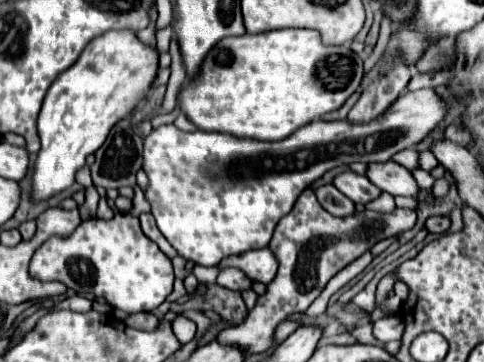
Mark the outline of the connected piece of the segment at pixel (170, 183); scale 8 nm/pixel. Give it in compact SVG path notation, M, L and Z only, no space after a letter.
M418 89L402 93L382 115L368 123L342 121L310 121L306 127L294 131L286 139L262 143L258 139L240 139L230 133L180 131L174 125L162 125L144 139L144 171L150 179L146 199L152 205L152 215L162 235L188 261L198 265L218 265L228 255L238 255L250 249L262 249L270 243L278 221L290 213L298 195L328 169L348 165L354 161L374 163L390 161L394 153L416 145L438 121L444 119L444 103L432 89Z

